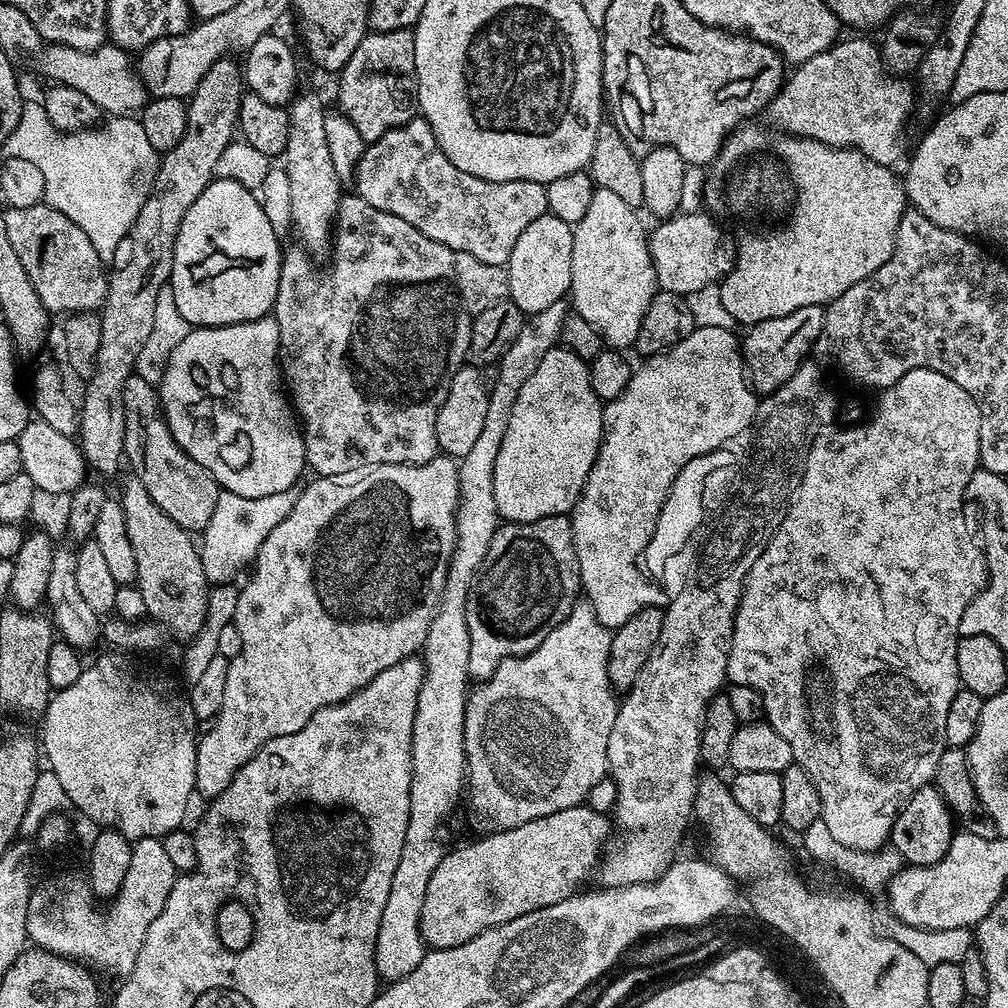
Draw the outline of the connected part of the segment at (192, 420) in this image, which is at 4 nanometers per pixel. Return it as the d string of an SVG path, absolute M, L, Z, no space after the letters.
M271 315L245 324L227 324L224 328L193 327L174 346L158 385L162 415L174 442L198 466L210 470L221 489L244 498L263 498L295 489L296 479L306 472L304 433L282 387L279 354L278 322Z

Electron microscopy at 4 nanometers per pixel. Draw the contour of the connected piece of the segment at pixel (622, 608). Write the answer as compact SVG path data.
M706 326L705 328L695 327L693 332L682 338L677 344L665 349L654 356L647 357L643 361L644 365L637 367L633 371L630 382L626 390L618 398L607 401L603 405L604 409L604 436L600 439L600 449L596 455L594 466L584 483L582 494L578 502L570 513L572 521L572 537L574 538L574 550L578 554L578 566L580 567L580 587L587 603L591 604L596 611L596 617L600 624L606 625L608 629L618 629L628 618L634 616L643 608L660 606L665 603L666 593L655 580L646 575L642 567L644 552L648 549L650 538L658 526L658 518L662 514L662 506L678 478L678 474L684 471L687 463L699 456L705 456L707 452L714 451L717 448L723 448L735 436L740 436L744 431L753 427L754 421L758 416L758 396L754 391L747 375L744 362L742 359L742 344L735 336L737 333L731 328L719 328L718 326Z

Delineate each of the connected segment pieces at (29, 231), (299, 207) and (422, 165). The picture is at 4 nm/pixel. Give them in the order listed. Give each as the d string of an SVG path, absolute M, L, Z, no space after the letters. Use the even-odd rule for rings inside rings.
M41 202L25 208L8 208L3 215L6 235L49 314L95 313L103 309L108 294L106 262L98 250L94 250L94 242L90 242L90 238L86 238L66 214L58 214L58 210Z
M314 93L297 95L288 108L290 138L282 157L290 180L294 236L300 239L299 247L309 254L327 253L331 249L334 221L342 199L342 185L338 174L334 174L334 162L330 162L330 146L326 142L325 111L326 105Z
M422 118L411 120L382 134L382 138L371 141L365 147L356 167L354 192L361 200L370 202L370 206L386 210L386 214L394 214L394 218L402 218L402 222L410 222L414 230L446 246L453 254L474 254L474 258L491 264L507 265L510 250L514 250L514 242L518 242L522 230L526 230L534 218L548 212L546 187L543 184L529 180L490 182L458 170L458 166L454 166L454 162L442 154L430 126Z

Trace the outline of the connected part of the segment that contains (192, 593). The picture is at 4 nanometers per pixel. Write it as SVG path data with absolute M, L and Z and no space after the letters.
M125 476L118 499L126 520L126 538L130 538L130 547L134 550L134 585L142 592L147 615L167 635L169 632L183 642L190 642L206 622L210 587L203 573L197 541L156 505L154 498L146 494L146 486L142 486L136 476Z

